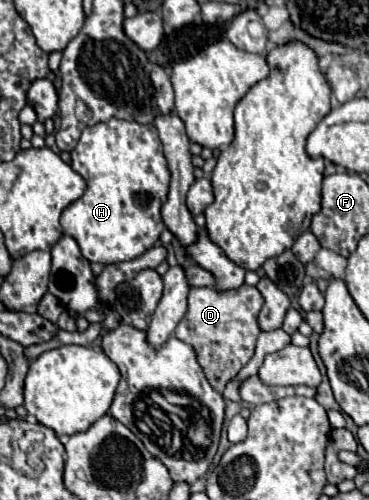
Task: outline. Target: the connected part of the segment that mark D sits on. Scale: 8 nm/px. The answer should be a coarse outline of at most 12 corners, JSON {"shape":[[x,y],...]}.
{"shape":[[193,287],[175,337],[223,391],[261,333],[257,287]]}

